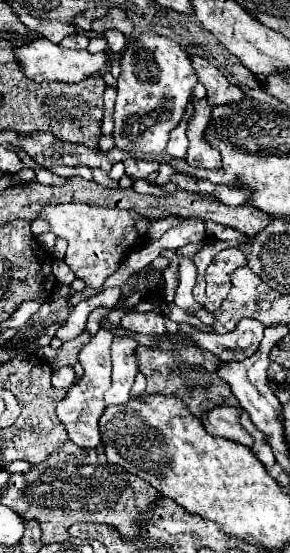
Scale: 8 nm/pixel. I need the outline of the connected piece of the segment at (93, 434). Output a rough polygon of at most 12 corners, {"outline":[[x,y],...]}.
{"outline":[[112,332],[78,352],[84,376],[56,406],[68,438],[100,444]]}

